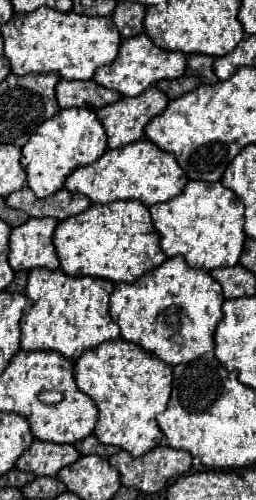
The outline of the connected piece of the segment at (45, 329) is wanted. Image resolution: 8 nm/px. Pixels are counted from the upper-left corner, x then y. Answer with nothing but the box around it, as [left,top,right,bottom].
[20,268,120,362]

